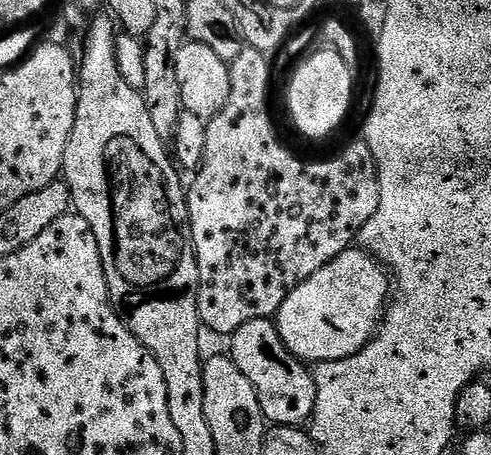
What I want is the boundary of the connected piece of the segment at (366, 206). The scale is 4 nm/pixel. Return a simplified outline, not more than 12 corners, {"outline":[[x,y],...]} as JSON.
{"outline":[[269,55],[187,187],[205,331],[272,318],[378,212],[368,145],[303,162]]}

